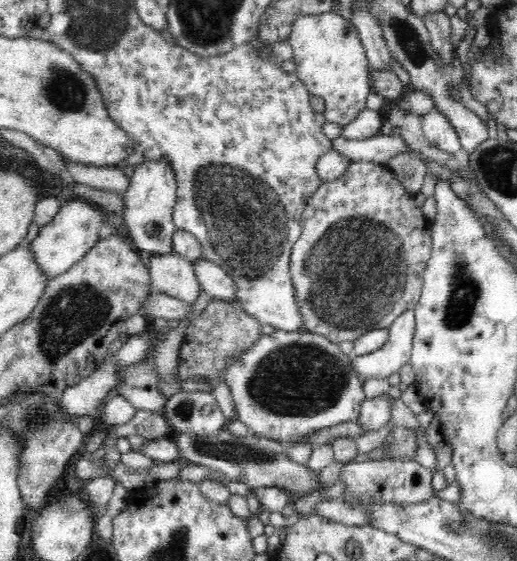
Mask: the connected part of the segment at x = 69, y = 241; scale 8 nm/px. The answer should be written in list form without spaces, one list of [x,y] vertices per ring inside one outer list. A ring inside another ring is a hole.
[[[76,196],[62,202],[58,214],[46,226],[39,227],[37,236],[30,242],[34,261],[46,277],[53,279],[72,268],[100,240],[98,230],[106,219],[106,212],[100,206]]]

